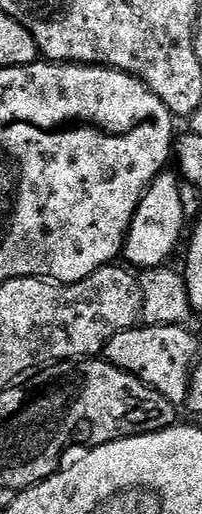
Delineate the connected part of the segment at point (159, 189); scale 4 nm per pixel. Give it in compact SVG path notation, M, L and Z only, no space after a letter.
M161 172L144 191L142 200L132 217L128 235L124 238L122 258L129 267L145 268L164 266L168 257L181 245L180 233L184 230L184 198L180 195L182 182L175 173Z

